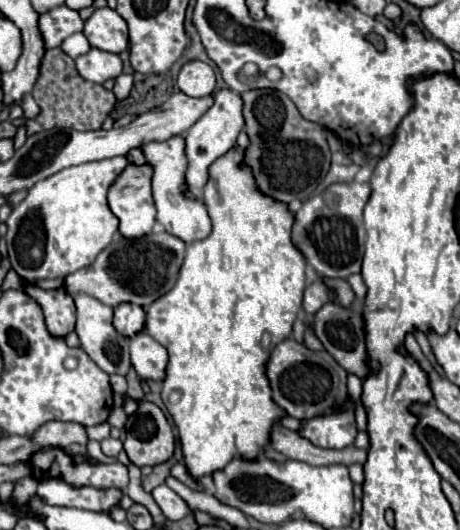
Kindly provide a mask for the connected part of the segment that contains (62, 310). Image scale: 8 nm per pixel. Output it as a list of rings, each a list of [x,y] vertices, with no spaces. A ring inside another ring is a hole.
[[[23,280],[25,292],[35,298],[43,312],[45,312],[45,324],[51,336],[65,338],[69,332],[75,330],[75,304],[73,298],[63,290],[41,290],[37,286],[31,286]]]

